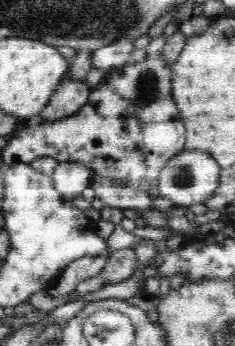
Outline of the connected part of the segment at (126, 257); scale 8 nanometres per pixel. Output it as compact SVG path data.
M132 248L114 250L114 255L107 259L104 269L96 277L78 283L72 292L77 293L77 295L84 295L98 291L98 289L112 285L112 283L122 283L134 275L134 269L137 265L138 259Z

